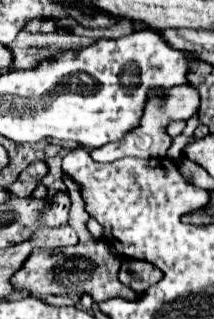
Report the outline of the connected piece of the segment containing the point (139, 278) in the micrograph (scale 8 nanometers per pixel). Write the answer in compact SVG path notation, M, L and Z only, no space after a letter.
M123 259L119 279L127 287L131 287L133 291L139 291L139 295L143 295L151 285L155 285L155 283L159 283L163 279L163 273L157 267L153 267L151 263L147 263L147 261Z

